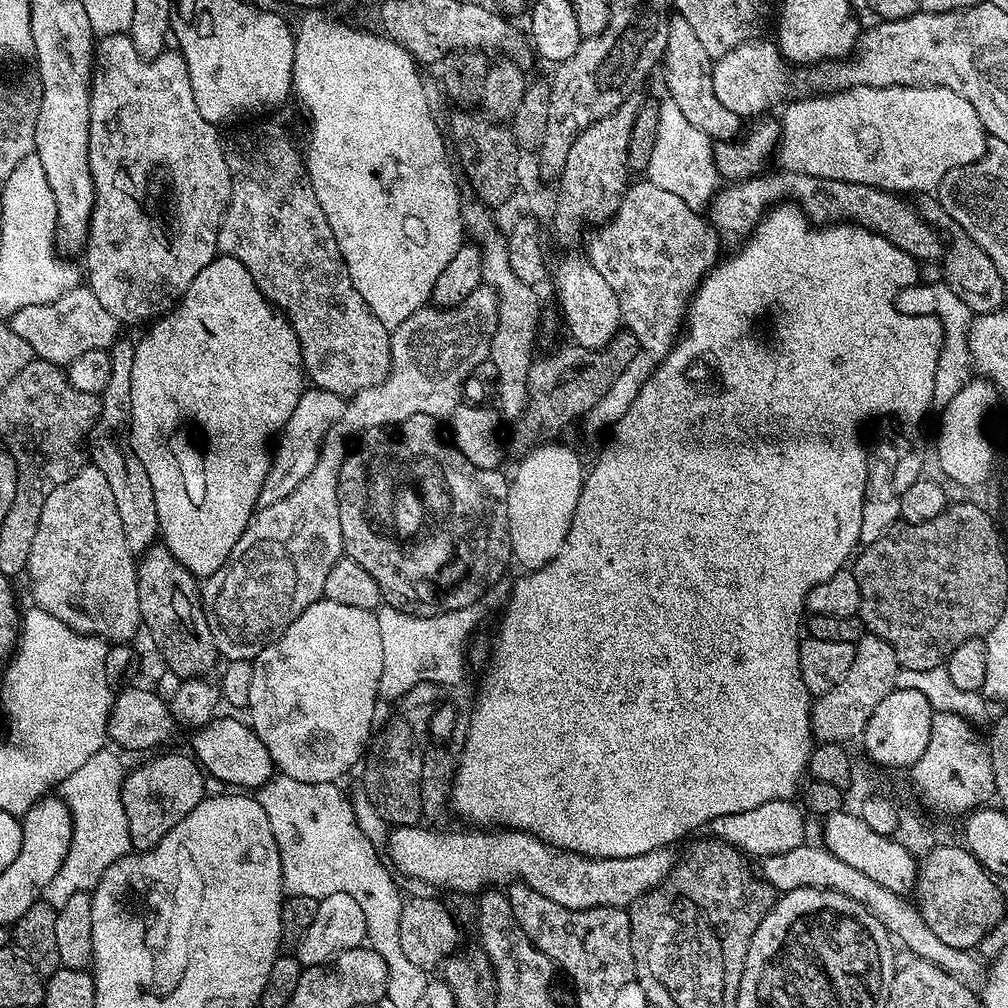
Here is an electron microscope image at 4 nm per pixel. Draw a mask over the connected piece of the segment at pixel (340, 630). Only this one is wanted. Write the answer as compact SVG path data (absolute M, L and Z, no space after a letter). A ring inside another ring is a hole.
M321 598L306 606L288 629L251 661L254 678L246 716L283 775L298 778L298 782L336 782L363 761L374 736L372 719L380 695L382 641L378 620L373 610L358 610L358 606L342 606L342 602Z

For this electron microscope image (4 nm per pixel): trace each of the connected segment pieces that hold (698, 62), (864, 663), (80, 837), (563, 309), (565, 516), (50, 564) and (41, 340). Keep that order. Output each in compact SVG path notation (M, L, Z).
M679 14L668 17L668 33L666 34L666 50L662 61L664 68L664 84L668 87L667 95L682 110L683 117L698 131L710 136L713 141L734 140L741 135L742 117L726 110L722 102L718 102L718 94L714 94L712 81L713 57L702 50L702 42L694 34L690 22Z
M865 634L856 644L854 666L846 670L846 678L838 682L826 694L815 697L812 702L812 734L821 744L844 744L855 738L863 737L870 714L878 707L878 702L895 690L895 676L901 670L898 658L890 642Z
M105 748L94 754L85 765L74 770L58 786L59 795L71 812L73 836L67 856L43 890L42 898L52 908L60 909L76 893L89 893L102 874L131 851L132 839L121 796L125 775L126 768L123 768L119 756L110 748Z
M581 255L568 256L565 260L560 260L554 266L554 276L556 272L556 296L560 299L560 312L564 315L564 324L568 327L568 332L573 341L582 348L604 348L616 333L621 331L622 321L620 319L620 307L618 306L618 298L614 298L614 290L610 290L606 278L602 278L602 274L598 274L598 270L594 270L594 266L588 263Z
M563 443L543 444L527 453L511 475L507 498L513 559L526 570L544 568L558 554L573 522L585 477L579 456Z
M85 466L70 482L54 489L40 507L38 534L34 534L34 547L26 569L26 581L32 587L35 607L54 614L60 622L66 622L76 632L80 624L92 624L94 636L108 642L128 642L136 631L141 631L138 606L137 557L126 546L126 534L122 534L122 518L118 518L118 506L106 474L95 466Z
M74 286L62 294L62 298L49 304L22 306L22 310L10 317L10 323L14 334L30 346L33 357L61 366L78 358L78 354L86 354L86 350L111 349L122 331L120 321L110 314L110 310L106 310L106 306L102 306L102 302L98 302L87 286Z

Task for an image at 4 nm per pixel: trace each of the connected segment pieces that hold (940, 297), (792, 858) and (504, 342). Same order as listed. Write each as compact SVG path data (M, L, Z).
M917 282L906 286L896 296L896 309L904 312L907 308L936 308L936 316L946 326L946 339L940 351L938 370L934 373L934 401L937 405L946 405L974 376L972 355L968 345L968 325L972 323L974 313L966 306L966 302L962 302L962 298L958 298L958 294L954 294L954 290L947 282L941 284Z
M806 842L794 850L786 850L777 856L765 856L762 864L764 864L762 878L771 884L777 893L783 894L799 888L825 888L831 892L846 894L846 898L854 898L854 902L866 906L866 910L870 910L870 914L874 914L874 918L878 918L878 922L886 926L888 935L893 941L900 943L901 940L912 951L911 955L915 959L925 960L946 970L946 974L950 974L956 980L961 980L970 989L983 989L986 968L975 951L946 946L946 942L942 942L942 938L938 938L938 934L934 934L934 930L926 926L915 903L886 890L886 886L878 886L874 878L866 878L866 874L854 870L854 866L846 866L842 858L834 858L834 854L827 848Z
M479 202L463 203L460 207L467 237L476 244L482 254L482 276L484 284L494 289L499 298L498 326L494 338L491 339L490 364L496 372L494 392L498 394L500 414L509 420L515 420L528 405L529 372L535 359L534 340L540 322L540 300L537 289L517 278L514 270L510 270L509 244L507 235L498 230L491 220L489 209Z

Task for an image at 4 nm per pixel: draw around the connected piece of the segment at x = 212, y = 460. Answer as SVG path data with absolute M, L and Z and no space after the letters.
M217 255L215 260L211 260L196 275L194 282L190 282L180 303L171 312L165 312L149 328L152 329L141 340L135 341L134 371L130 377L130 443L136 451L138 462L142 462L146 474L150 474L150 486L154 486L154 506L158 506L158 522L163 544L168 547L170 554L174 554L178 562L182 562L182 566L186 566L186 570L190 570L192 576L207 578L223 566L226 558L230 558L230 550L234 550L238 538L242 538L242 534L248 529L248 523L257 511L262 482L266 482L266 474L272 465L270 445L290 418L290 414L294 414L294 406L298 406L298 398L306 387L302 350L298 334L294 334L284 313L268 303L262 290L258 290L254 278L250 278L250 270L246 270L246 266L238 262L238 258L229 256Z

